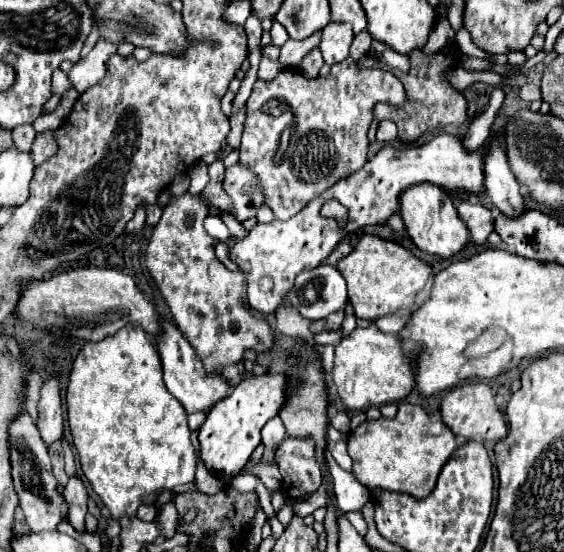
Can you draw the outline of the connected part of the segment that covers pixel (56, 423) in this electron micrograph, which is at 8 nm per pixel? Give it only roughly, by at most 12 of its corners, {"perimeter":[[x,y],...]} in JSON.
{"perimeter":[[59,378],[41,388],[37,430],[51,446],[63,436]]}

